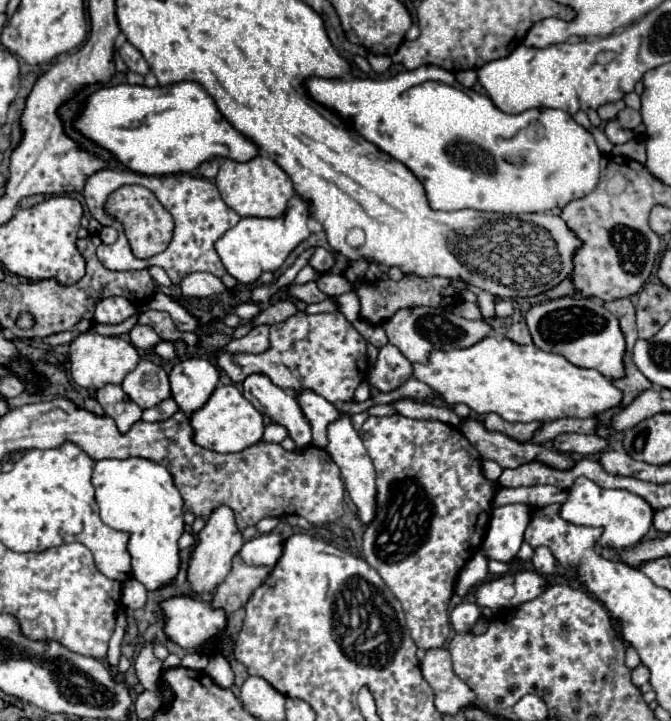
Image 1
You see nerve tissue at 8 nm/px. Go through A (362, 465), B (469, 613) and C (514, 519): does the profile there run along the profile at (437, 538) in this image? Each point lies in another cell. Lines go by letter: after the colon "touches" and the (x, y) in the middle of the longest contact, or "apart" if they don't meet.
A: touches (375, 476)
B: touches (449, 619)
C: touches (486, 530)

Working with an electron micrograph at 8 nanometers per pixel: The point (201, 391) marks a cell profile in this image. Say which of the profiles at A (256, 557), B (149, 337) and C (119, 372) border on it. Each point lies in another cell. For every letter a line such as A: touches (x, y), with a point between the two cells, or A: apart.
A: apart
B: apart
C: apart

